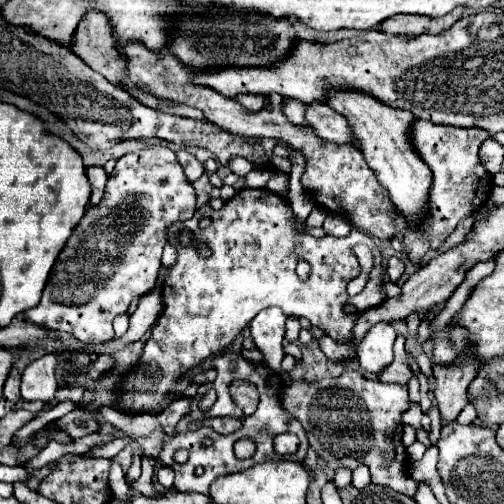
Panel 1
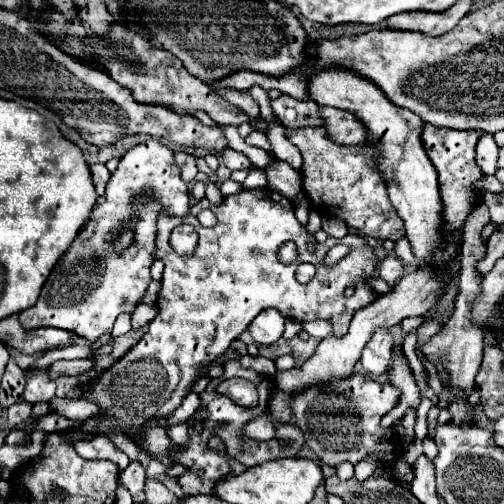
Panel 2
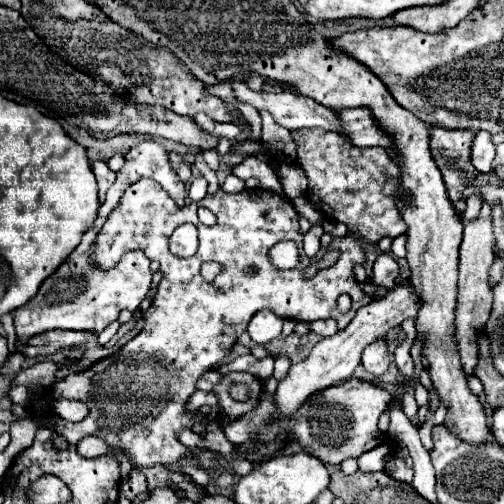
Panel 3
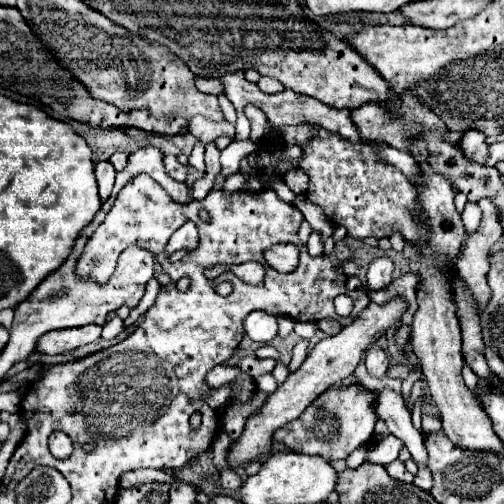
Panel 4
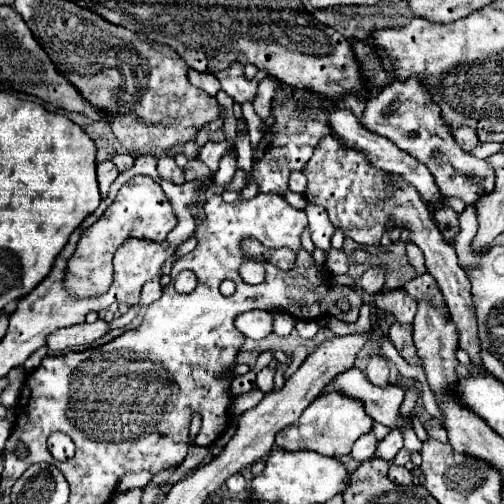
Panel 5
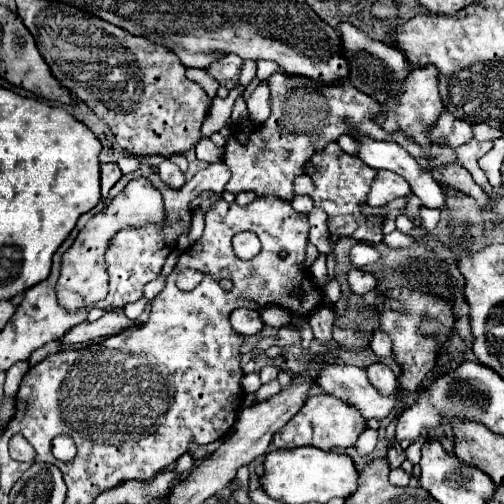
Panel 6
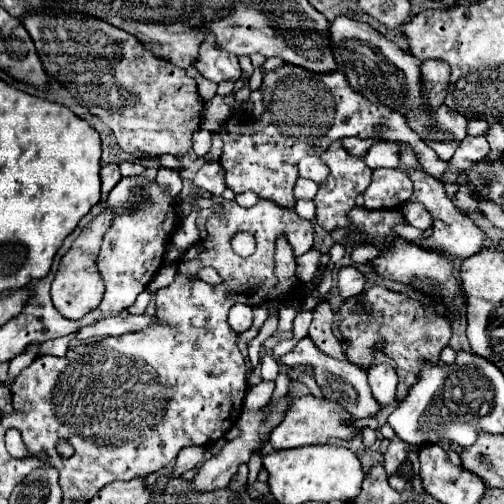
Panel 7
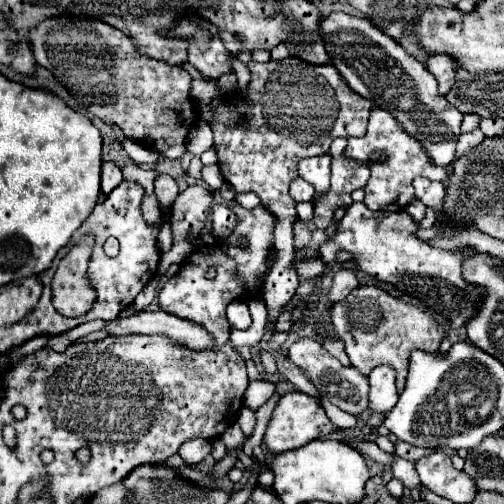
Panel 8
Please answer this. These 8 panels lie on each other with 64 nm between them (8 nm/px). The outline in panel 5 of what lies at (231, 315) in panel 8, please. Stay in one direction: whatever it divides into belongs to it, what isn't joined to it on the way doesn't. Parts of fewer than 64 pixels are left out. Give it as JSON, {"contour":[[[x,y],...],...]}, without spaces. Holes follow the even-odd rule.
{"contour":[[[250,310],[250,312],[242,312],[236,316],[234,320],[236,328],[254,340],[260,340],[264,336],[268,336],[272,332],[272,318],[268,312],[264,310]]]}

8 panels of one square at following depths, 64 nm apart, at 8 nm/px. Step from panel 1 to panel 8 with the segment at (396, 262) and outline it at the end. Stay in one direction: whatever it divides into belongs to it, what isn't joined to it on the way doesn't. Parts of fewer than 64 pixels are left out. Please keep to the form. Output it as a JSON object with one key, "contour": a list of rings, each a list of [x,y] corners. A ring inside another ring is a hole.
{"contour":[[[340,270],[334,274],[332,278],[332,286],[328,290],[328,300],[330,302],[336,302],[336,300],[344,300],[344,296],[348,296],[348,292],[352,288],[358,286],[358,278],[356,278],[356,272],[354,270]]]}

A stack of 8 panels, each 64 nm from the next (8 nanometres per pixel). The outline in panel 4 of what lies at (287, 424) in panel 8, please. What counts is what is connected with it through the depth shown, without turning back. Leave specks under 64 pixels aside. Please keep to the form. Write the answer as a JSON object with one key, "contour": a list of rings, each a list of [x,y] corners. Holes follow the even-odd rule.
{"contour":[[[344,386],[344,388],[328,388],[318,400],[314,400],[300,420],[294,420],[286,428],[278,432],[282,444],[286,444],[294,452],[302,454],[320,454],[326,460],[340,460],[348,458],[354,448],[364,442],[372,442],[374,438],[374,424],[376,416],[372,410],[374,394],[362,390],[358,386]]]}

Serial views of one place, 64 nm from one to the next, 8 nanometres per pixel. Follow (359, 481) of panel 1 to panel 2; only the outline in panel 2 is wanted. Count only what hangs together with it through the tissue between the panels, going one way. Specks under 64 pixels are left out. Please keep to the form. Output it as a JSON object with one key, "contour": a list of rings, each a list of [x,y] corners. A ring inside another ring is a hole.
{"contour":[[[366,456],[362,458],[358,464],[356,464],[356,470],[354,470],[354,476],[358,480],[366,480],[368,476],[374,474],[374,470],[378,470],[378,462],[376,462],[378,456]]]}

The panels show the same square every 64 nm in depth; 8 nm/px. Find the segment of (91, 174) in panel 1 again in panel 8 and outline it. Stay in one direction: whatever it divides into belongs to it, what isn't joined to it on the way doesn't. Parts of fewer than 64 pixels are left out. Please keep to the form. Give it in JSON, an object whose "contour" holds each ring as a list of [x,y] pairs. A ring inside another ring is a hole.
{"contour":[[[106,162],[106,164],[102,166],[102,190],[100,190],[98,202],[102,202],[122,180],[124,180],[124,178],[122,178],[120,168],[118,168],[116,164],[112,164],[112,162]]]}

